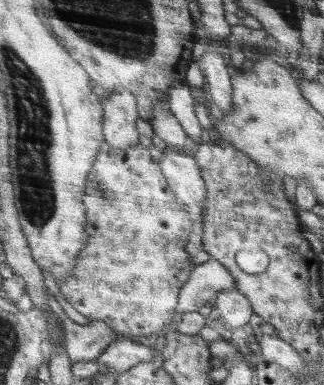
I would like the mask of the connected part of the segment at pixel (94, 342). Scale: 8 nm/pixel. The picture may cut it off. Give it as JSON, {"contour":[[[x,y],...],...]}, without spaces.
{"contour":[[[60,311],[60,316],[66,326],[67,348],[74,364],[79,362],[97,361],[105,354],[105,350],[121,337],[119,332],[115,332],[115,328],[111,328],[107,322],[91,321],[88,325],[81,325],[77,322],[73,322],[73,320],[64,312]]]}

